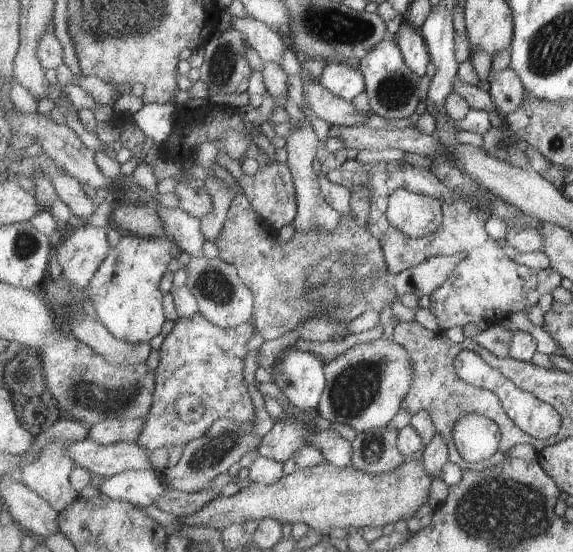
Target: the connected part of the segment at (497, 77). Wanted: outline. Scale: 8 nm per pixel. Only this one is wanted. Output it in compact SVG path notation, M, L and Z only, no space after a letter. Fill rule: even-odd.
M510 66L489 74L490 93L498 106L498 113L507 115L516 111L525 102L526 88L517 72Z

